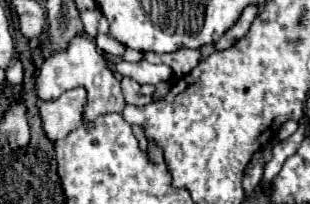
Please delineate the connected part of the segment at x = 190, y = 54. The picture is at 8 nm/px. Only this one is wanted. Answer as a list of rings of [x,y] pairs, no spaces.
[[[180,49],[180,51],[174,51],[174,53],[166,53],[166,55],[144,53],[144,59],[150,61],[150,63],[166,63],[166,65],[172,67],[172,71],[178,77],[184,77],[184,75],[188,75],[188,71],[192,71],[200,63],[202,55],[196,49]]]

